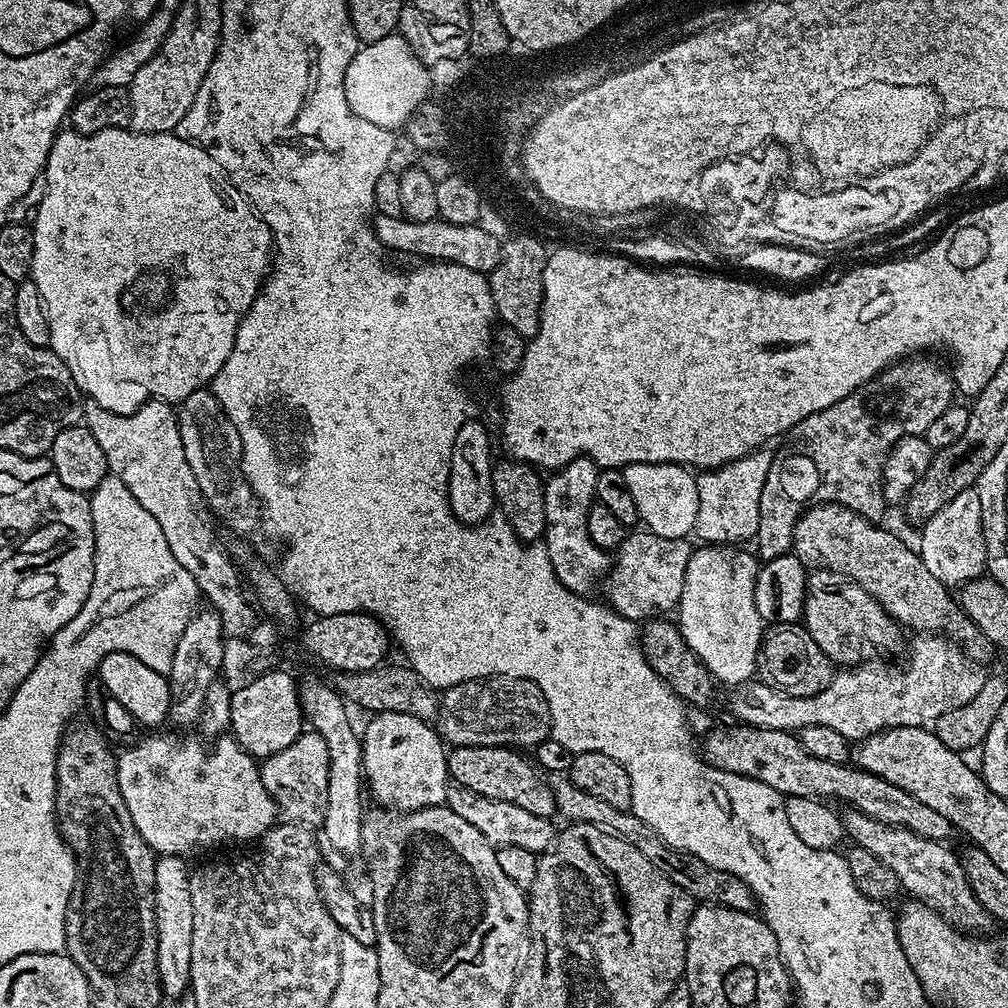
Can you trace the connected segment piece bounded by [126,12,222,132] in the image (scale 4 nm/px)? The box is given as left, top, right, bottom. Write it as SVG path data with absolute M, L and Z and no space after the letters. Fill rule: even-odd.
M180 12L180 20L176 20L176 25L168 31L160 49L142 70L138 70L138 74L134 74L134 82L126 89L128 99L132 101L132 120L139 131L172 132L179 129L217 54L221 31L221 14L184 16L184 12Z

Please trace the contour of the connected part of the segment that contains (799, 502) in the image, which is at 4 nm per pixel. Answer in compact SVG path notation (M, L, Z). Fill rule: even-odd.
M924 360L921 364L908 364L912 362L897 362L890 368L885 368L880 375L876 376L870 382L866 382L860 388L855 388L850 394L846 394L846 398L842 398L842 402L834 402L834 406L826 406L826 410L818 410L814 414L810 414L810 418L802 418L802 422L798 422L790 431L779 441L780 449L776 448L772 461L770 462L769 476L766 478L765 484L762 486L761 502L758 503L758 530L754 539L754 552L761 561L773 560L779 556L787 556L792 552L792 539L794 538L794 530L797 522L800 521L800 515L813 504L841 504L850 510L854 510L862 518L873 522L880 522L886 511L884 502L884 486L882 483L882 454L888 453L896 443L904 436L923 436L926 426L930 426L930 422L934 422L934 418L938 418L938 414L942 414L942 410L952 407L954 403L954 376L951 371L943 372L938 365L932 360Z

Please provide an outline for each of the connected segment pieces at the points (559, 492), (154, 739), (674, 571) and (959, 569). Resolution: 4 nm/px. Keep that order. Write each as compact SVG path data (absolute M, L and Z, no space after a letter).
M588 456L574 458L566 466L555 469L552 477L544 480L546 498L546 526L542 542L550 554L554 574L570 592L588 594L592 588L592 579L599 572L607 573L610 568L610 556L605 549L594 546L586 530L586 518L596 500L596 483L601 469Z
M148 734L145 740L138 741L133 748L128 748L124 753L119 753L116 756L116 777L118 778L118 790L126 802L126 810L130 810L130 818L134 822L138 834L142 834L142 838L151 846L153 852L160 856L187 857L188 852L194 851L195 848L216 848L219 844L232 844L235 840L252 840L251 842L256 842L269 828L277 823L278 809L266 788L262 786L260 764L246 750L242 750L240 743L232 739L231 735L225 734L219 737L213 743L216 745L213 746L212 752L207 752L196 740L188 740L183 744L176 736L152 735L156 734Z
M647 530L629 531L625 535L619 548L615 549L614 567L607 577L608 596L613 605L621 604L616 605L620 615L633 622L647 622L654 614L668 614L671 608L673 611L679 605L686 566L694 551L693 545L688 543L687 539L662 538Z
M975 487L962 490L958 498L942 506L938 514L924 521L922 531L918 551L922 562L926 562L926 570L930 570L938 582L959 586L977 579L985 571L988 562L986 538L982 538L982 505L978 502Z

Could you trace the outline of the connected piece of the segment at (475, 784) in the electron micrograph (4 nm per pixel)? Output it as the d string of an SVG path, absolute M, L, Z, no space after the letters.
M453 747L447 753L448 775L461 788L469 788L486 798L514 802L514 806L522 806L522 810L530 810L530 814L551 817L556 812L556 799L549 781L547 779L544 781L545 777L531 763L528 765L520 756L523 755L519 751L509 747Z

